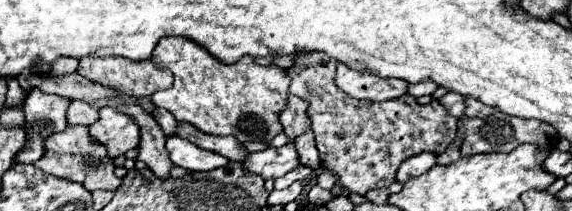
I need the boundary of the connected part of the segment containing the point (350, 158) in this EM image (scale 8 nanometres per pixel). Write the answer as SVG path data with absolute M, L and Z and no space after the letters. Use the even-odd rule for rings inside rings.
M311 51L311 53L297 53L293 59L293 67L287 69L287 75L291 77L289 93L297 95L299 99L309 101L309 119L313 125L317 149L319 149L319 159L325 169L329 169L333 175L337 175L339 183L349 189L351 193L365 195L371 189L381 189L389 187L395 181L397 167L423 151L431 153L443 153L449 143L457 135L457 119L451 117L445 107L439 101L431 101L429 105L419 105L411 95L403 95L399 99L375 103L375 101L359 101L349 95L345 95L333 81L335 81L335 61L327 57L321 51Z

